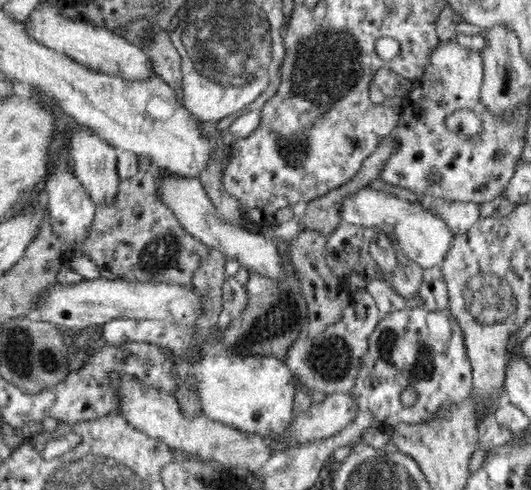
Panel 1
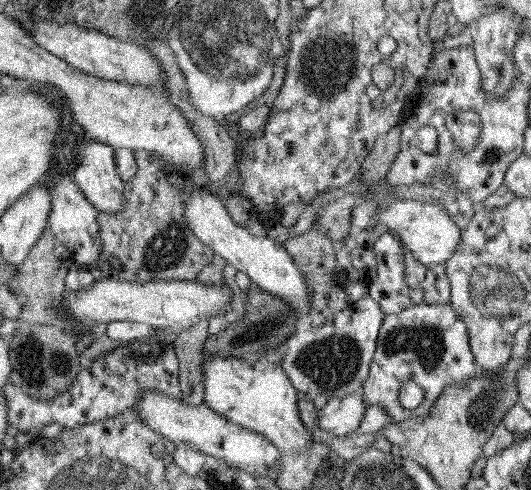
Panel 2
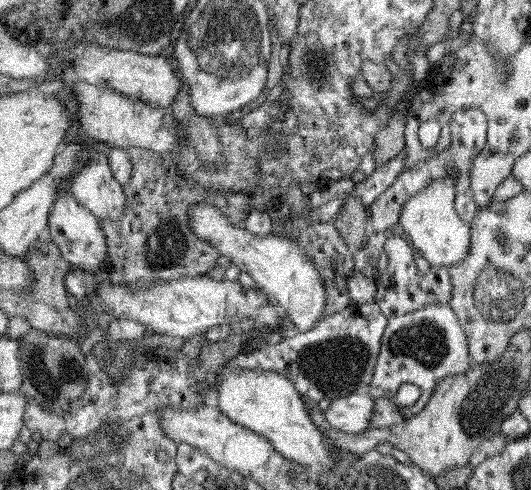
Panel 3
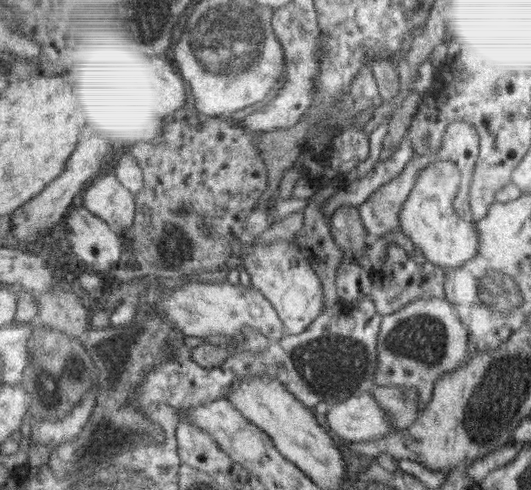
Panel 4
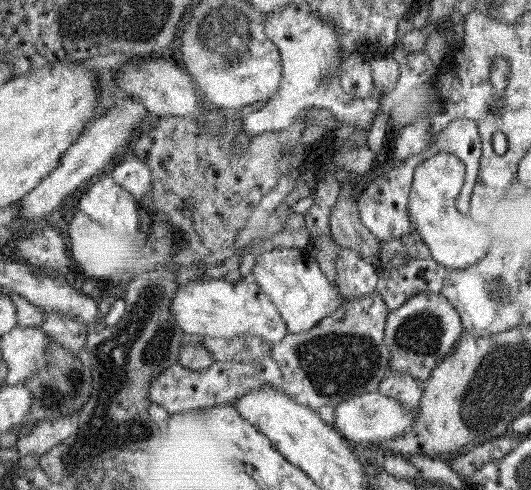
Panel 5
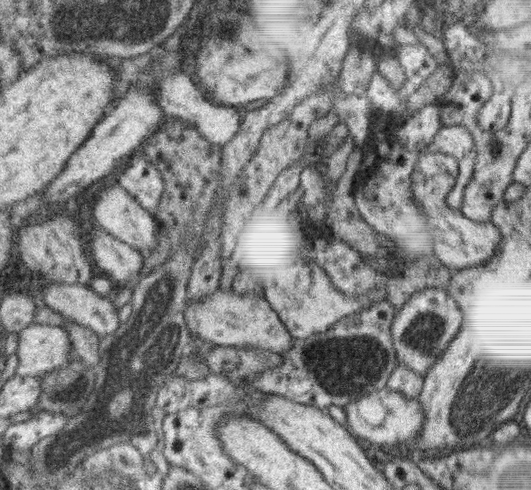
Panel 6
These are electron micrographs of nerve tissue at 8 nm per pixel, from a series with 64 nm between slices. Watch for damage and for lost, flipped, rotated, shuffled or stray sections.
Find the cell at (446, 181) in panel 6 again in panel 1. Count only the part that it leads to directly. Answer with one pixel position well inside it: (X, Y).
(426, 237)

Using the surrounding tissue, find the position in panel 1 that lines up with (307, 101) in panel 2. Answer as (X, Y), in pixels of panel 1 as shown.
(304, 102)

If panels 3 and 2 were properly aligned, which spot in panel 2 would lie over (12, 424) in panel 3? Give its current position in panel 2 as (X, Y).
(2, 419)

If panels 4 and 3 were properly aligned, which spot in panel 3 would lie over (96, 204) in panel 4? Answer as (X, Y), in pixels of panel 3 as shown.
(86, 201)

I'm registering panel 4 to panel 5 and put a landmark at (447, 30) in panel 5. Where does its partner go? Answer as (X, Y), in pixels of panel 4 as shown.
(445, 42)

